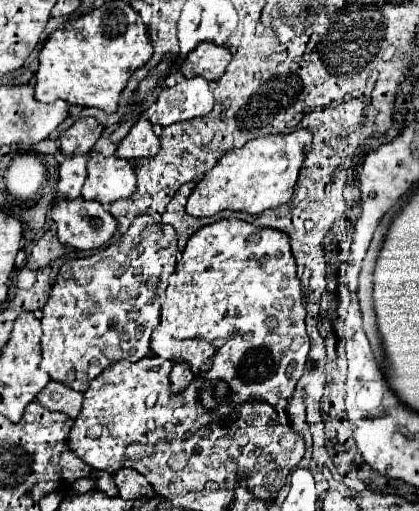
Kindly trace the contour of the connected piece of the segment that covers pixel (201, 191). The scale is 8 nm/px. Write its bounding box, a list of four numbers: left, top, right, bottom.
[185,129,309,217]

